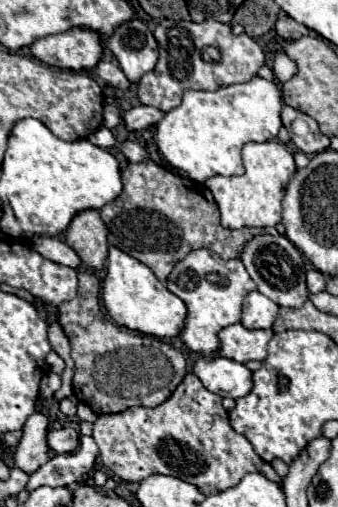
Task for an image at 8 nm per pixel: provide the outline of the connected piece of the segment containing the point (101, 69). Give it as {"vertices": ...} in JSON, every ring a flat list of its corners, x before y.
{"vertices":[[100,61,100,63,94,67,94,73,96,73,100,79,104,79,110,87,114,87,114,89,122,89,122,91,126,91,126,89,130,87,130,81,126,79,124,71,122,71,116,63]]}

